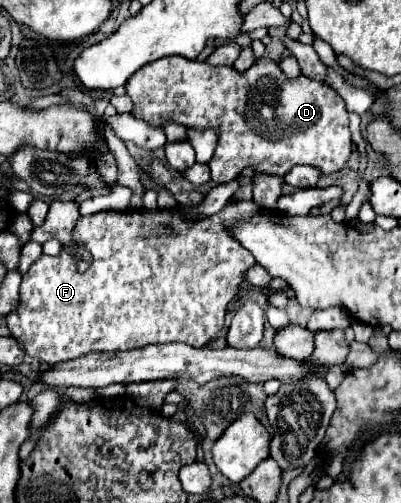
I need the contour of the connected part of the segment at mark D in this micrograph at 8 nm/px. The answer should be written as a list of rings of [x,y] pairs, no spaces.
[[[165,56],[161,60],[155,60],[153,64],[147,64],[145,68],[137,70],[129,82],[125,84],[127,88],[127,94],[131,96],[133,104],[135,104],[135,110],[133,110],[133,116],[135,118],[141,118],[141,120],[147,120],[149,124],[155,124],[155,126],[163,126],[165,120],[171,120],[171,122],[179,122],[187,128],[217,128],[219,130],[219,142],[217,142],[217,148],[215,148],[215,154],[213,158],[209,160],[209,168],[211,168],[211,178],[219,184],[225,184],[225,182],[231,182],[235,180],[243,168],[251,166],[253,170],[259,170],[259,172],[267,172],[267,174],[275,174],[275,176],[283,176],[285,172],[289,172],[293,166],[297,164],[307,164],[307,166],[315,166],[321,170],[321,174],[333,174],[337,170],[341,170],[345,166],[345,162],[349,160],[349,154],[351,154],[351,148],[353,148],[353,142],[351,142],[351,130],[349,130],[349,114],[345,110],[345,102],[343,98],[333,90],[329,88],[327,84],[323,82],[317,82],[317,80],[311,80],[307,76],[297,76],[295,80],[289,80],[281,68],[277,66],[277,62],[273,60],[265,60],[261,58],[259,62],[255,62],[247,72],[239,74],[237,70],[229,68],[229,66],[209,66],[205,62],[197,62],[197,60],[185,60],[183,56]]]

